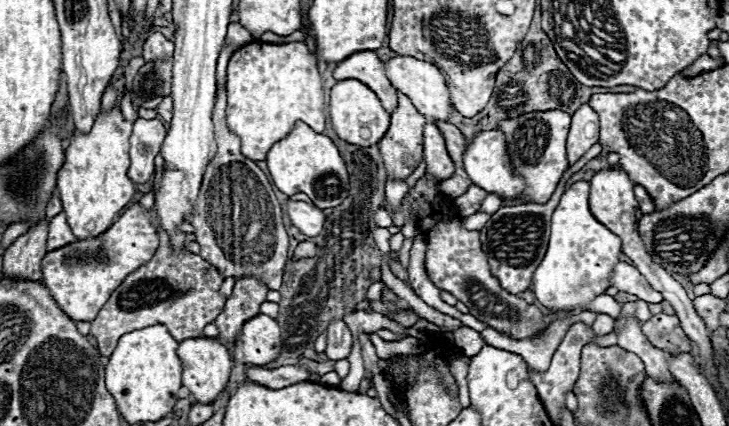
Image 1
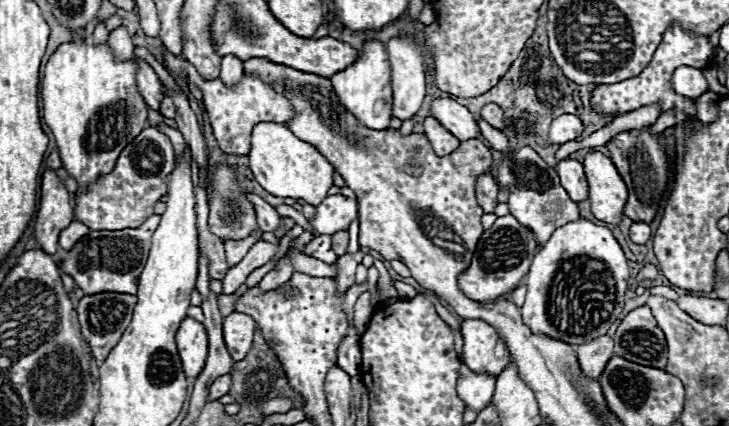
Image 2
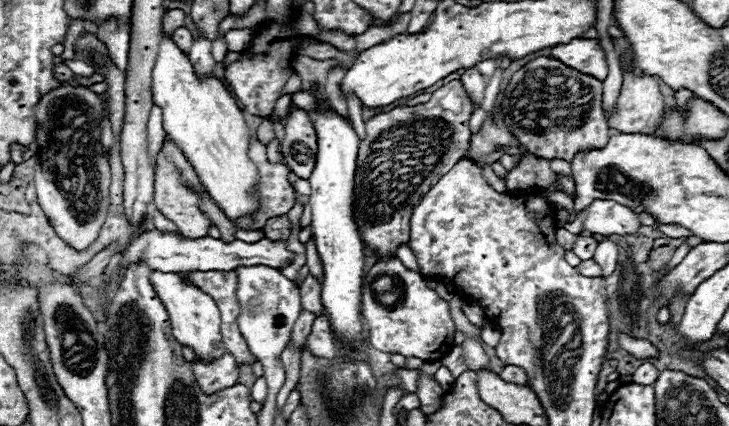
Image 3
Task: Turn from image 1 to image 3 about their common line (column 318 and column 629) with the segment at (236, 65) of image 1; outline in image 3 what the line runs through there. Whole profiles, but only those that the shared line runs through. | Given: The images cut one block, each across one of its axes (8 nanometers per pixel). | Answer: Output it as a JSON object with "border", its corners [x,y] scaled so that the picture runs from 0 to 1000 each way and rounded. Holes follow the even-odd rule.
{"border":[[[856,174],[848,263],[834,282],[837,300],[850,310],[894,315],[911,263],[911,230],[894,178]]]}

